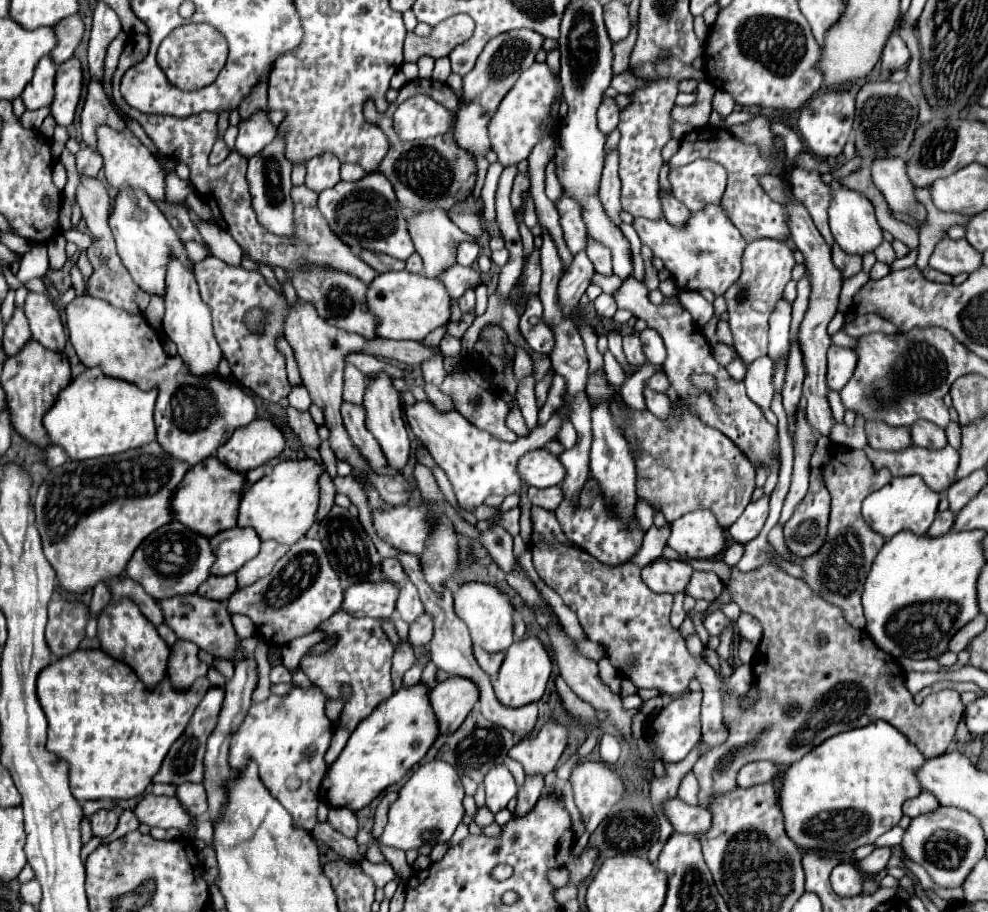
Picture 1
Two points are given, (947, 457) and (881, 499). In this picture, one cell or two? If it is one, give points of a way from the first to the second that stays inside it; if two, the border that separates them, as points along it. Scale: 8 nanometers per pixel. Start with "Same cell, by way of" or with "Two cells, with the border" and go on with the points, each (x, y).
Two cells, with the border (893, 477), (919, 476), (930, 490), (943, 495)

